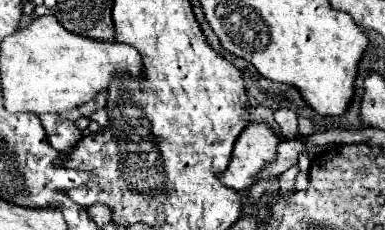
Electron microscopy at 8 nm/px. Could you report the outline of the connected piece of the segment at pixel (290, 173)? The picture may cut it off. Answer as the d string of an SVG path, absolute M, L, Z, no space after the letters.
M292 166L290 170L286 170L284 174L280 174L280 190L278 190L278 194L282 196L282 198L290 198L296 190L294 190L294 180L296 180L296 176L298 176L298 166Z

